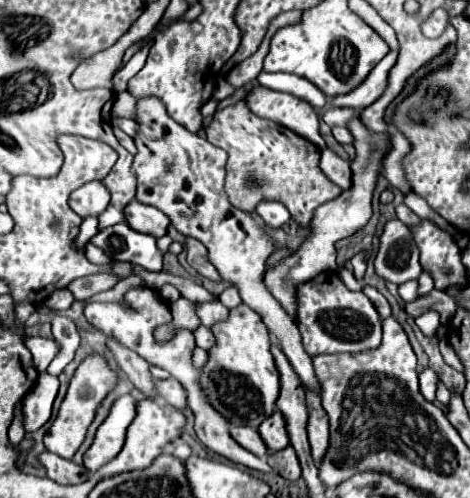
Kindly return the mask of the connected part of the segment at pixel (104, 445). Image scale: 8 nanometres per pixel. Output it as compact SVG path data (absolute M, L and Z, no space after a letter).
M128 394L114 400L106 420L96 430L96 438L92 446L84 454L86 470L96 472L96 468L102 468L104 464L108 464L122 450L126 428L134 420L134 404L136 400Z

